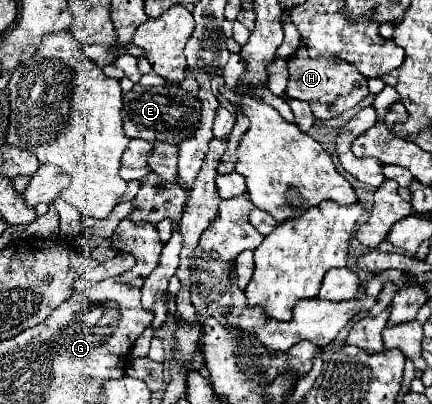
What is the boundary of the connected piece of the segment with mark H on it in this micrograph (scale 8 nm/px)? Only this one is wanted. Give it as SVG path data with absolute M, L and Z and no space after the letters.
M301 46L287 62L289 68L289 84L287 84L287 96L289 98L297 98L297 100L305 100L311 104L311 110L315 114L315 118L319 120L329 120L333 116L339 116L341 112L357 106L367 94L367 80L365 76L361 76L361 72L341 60L341 58L309 58L305 48Z

